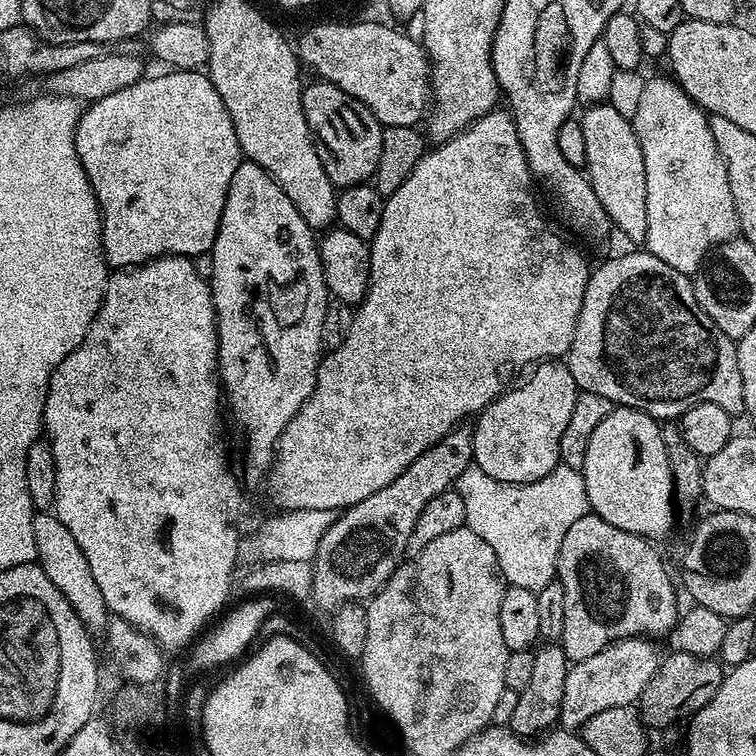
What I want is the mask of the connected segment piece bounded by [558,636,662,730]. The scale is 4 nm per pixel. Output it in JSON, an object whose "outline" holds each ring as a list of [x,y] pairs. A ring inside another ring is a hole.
{"outline":[[[643,636],[626,637],[598,650],[598,654],[590,654],[590,658],[575,661],[566,674],[566,690],[562,690],[559,727],[579,730],[590,718],[594,718],[594,714],[602,710],[610,710],[610,706],[635,705],[642,692],[646,690],[646,684],[658,670],[662,659],[662,652],[659,652],[651,642],[653,642],[651,639]]]}

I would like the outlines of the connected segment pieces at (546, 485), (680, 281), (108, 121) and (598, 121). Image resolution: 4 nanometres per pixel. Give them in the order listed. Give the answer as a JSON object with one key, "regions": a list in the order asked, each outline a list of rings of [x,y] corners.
{"regions":[[[[473,462],[466,470],[462,470],[454,488],[466,502],[465,525],[471,532],[478,534],[478,538],[482,538],[490,550],[494,550],[501,577],[511,586],[522,586],[534,593],[557,579],[556,563],[558,550],[562,550],[562,538],[566,538],[566,530],[570,530],[578,518],[590,512],[583,471],[561,463],[541,480],[529,484],[507,484],[490,478],[490,474],[483,472]]],[[[641,250],[641,252],[628,252],[625,256],[616,256],[613,260],[608,260],[605,264],[598,265],[597,268],[595,265],[591,269],[586,294],[582,298],[582,310],[578,314],[578,322],[574,326],[574,342],[570,342],[566,363],[580,392],[602,394],[606,398],[610,398],[613,405],[636,408],[657,422],[668,422],[673,418],[683,416],[687,408],[692,408],[695,404],[702,402],[714,402],[714,406],[722,406],[722,410],[733,414],[744,412],[742,374],[738,370],[736,345],[737,341],[722,334],[722,330],[718,330],[718,326],[712,321],[710,314],[706,314],[706,310],[702,310],[702,306],[698,306],[693,281],[687,275],[674,270],[674,266],[666,266],[666,262],[662,262],[662,258],[658,258],[653,252]]],[[[179,70],[165,71],[165,76],[152,76],[134,82],[134,86],[126,86],[126,90],[118,90],[118,94],[110,94],[101,100],[93,100],[81,111],[80,121],[76,123],[76,149],[78,158],[86,170],[86,178],[96,195],[100,207],[100,233],[104,243],[104,258],[112,270],[127,270],[137,264],[146,264],[159,256],[187,256],[197,258],[211,253],[216,235],[220,229],[220,219],[224,209],[224,195],[230,186],[220,184],[220,144],[240,144],[238,134],[228,136],[228,124],[232,120],[220,120],[220,108],[223,102],[217,97],[214,86],[207,75],[185,74]]],[[[593,103],[579,117],[586,137],[586,175],[615,231],[640,242],[646,234],[646,166],[631,119],[608,103]]]]}

